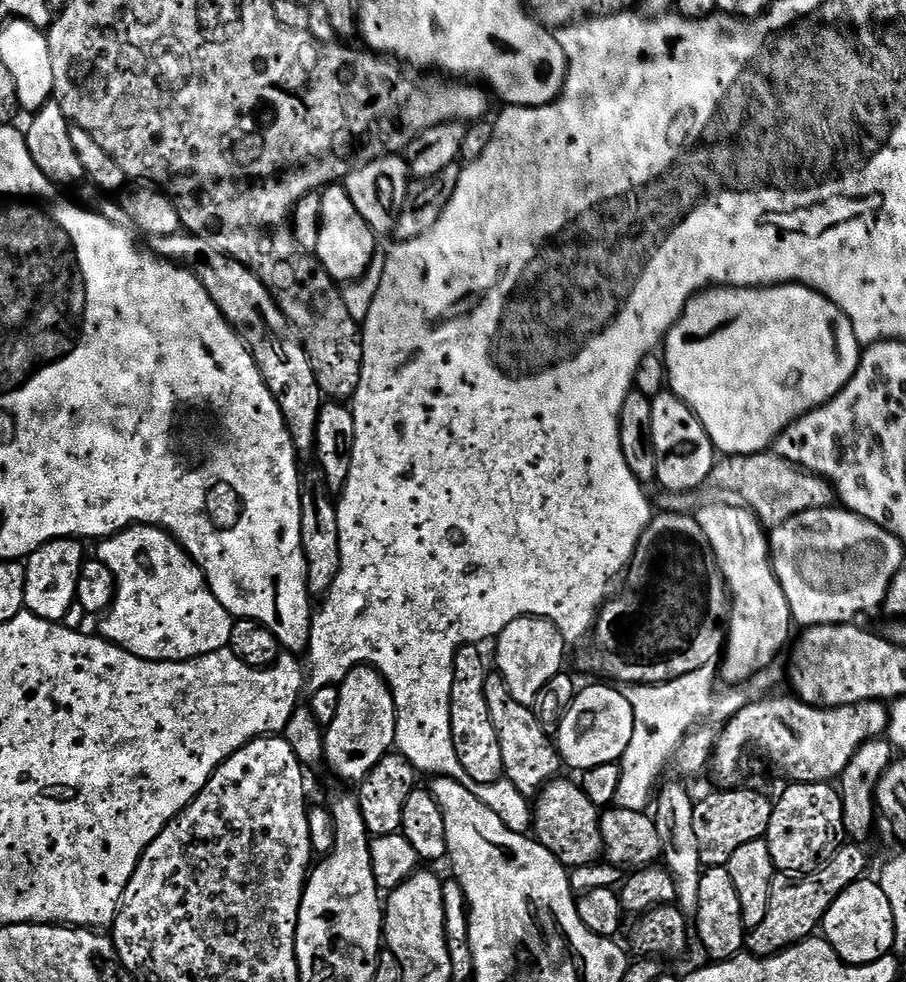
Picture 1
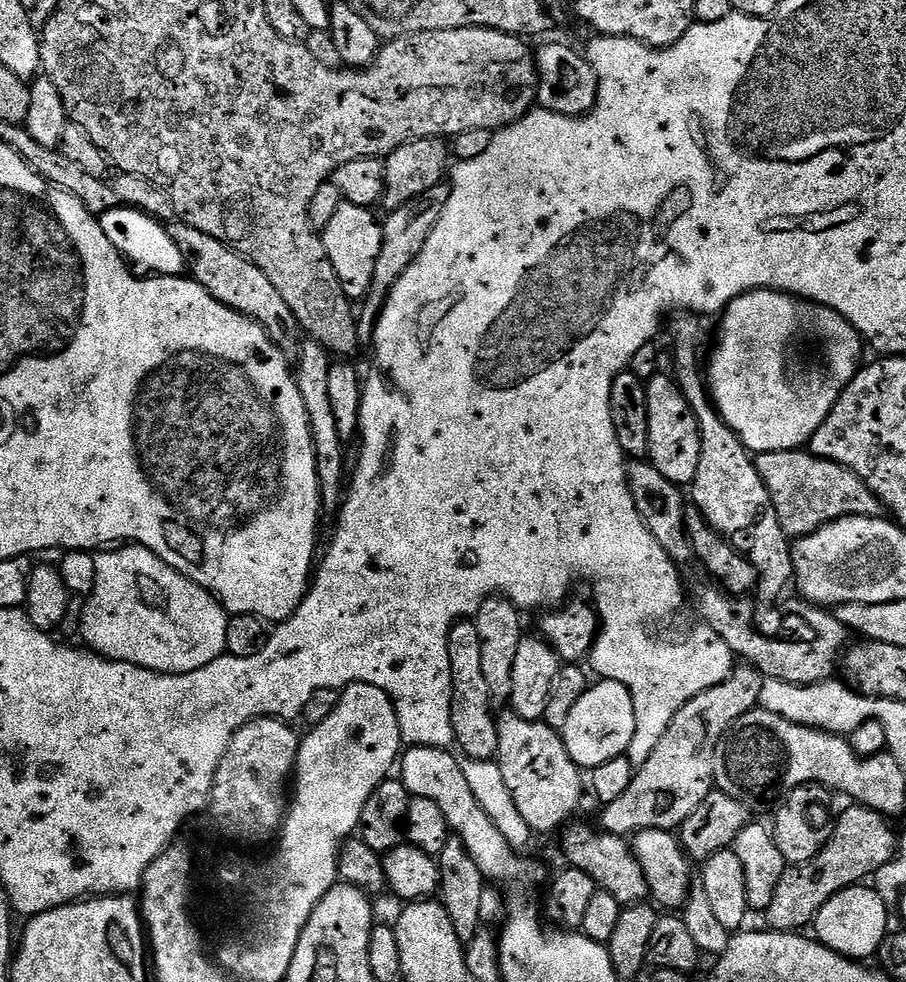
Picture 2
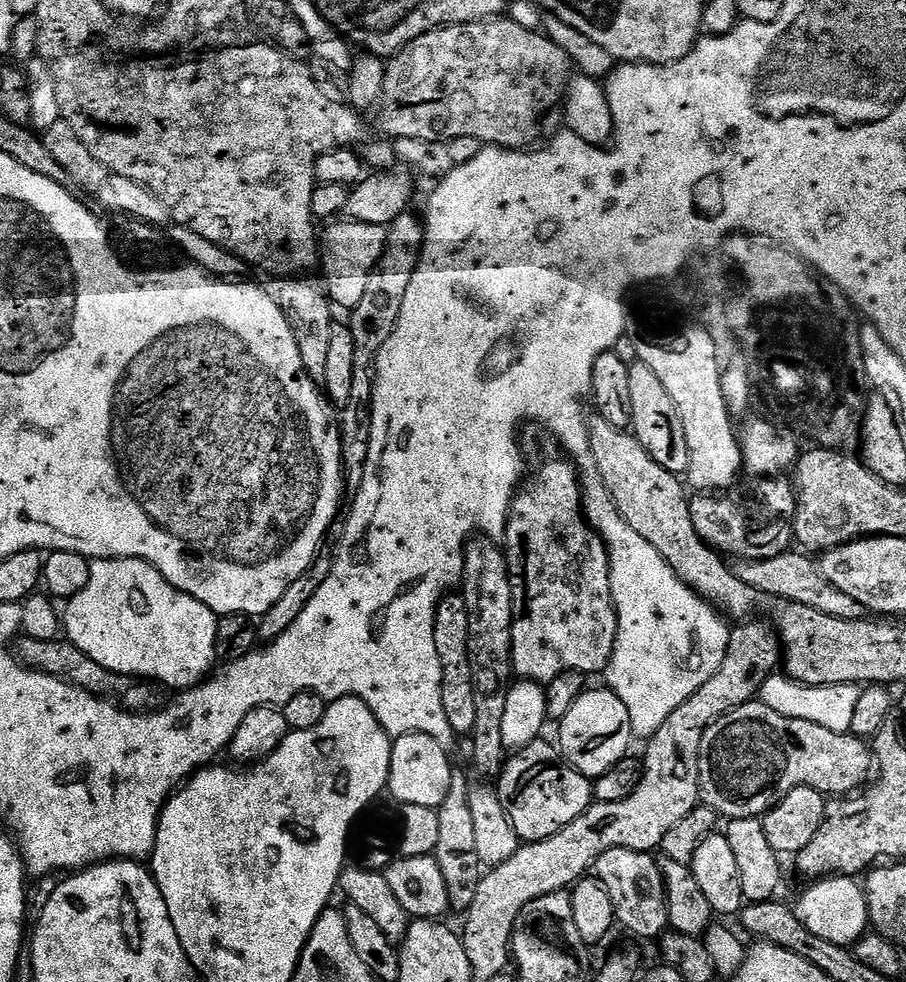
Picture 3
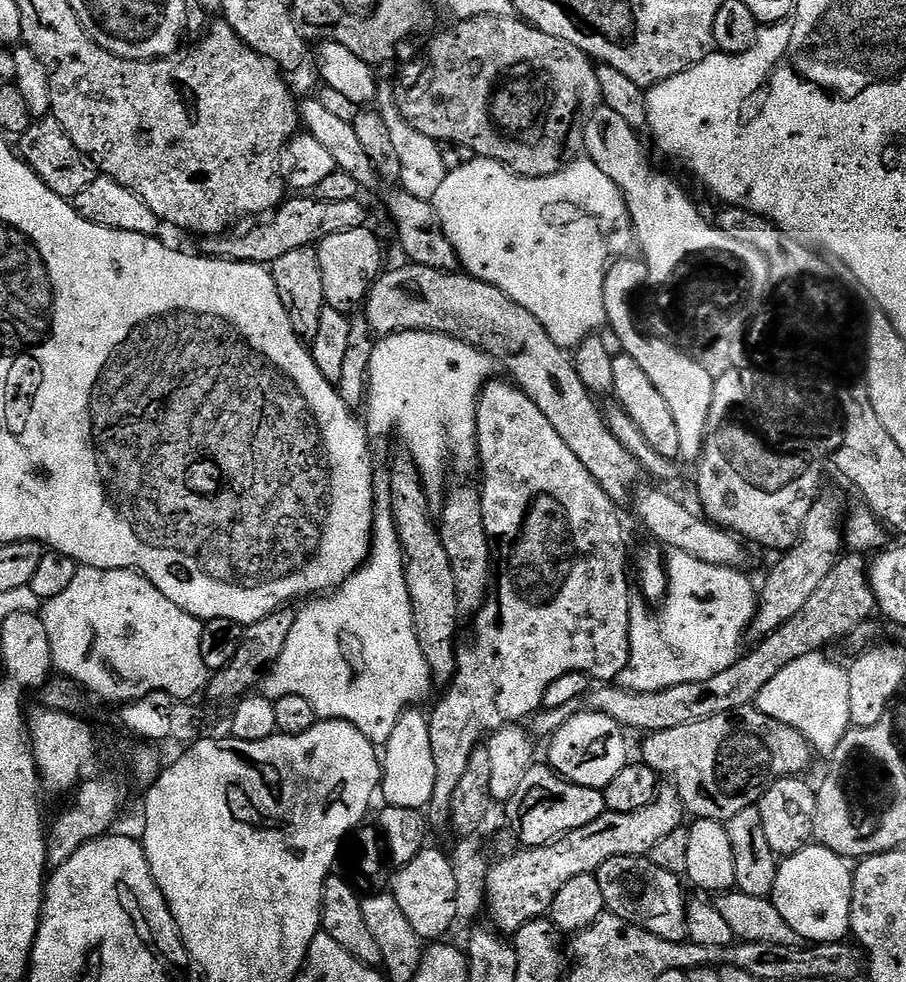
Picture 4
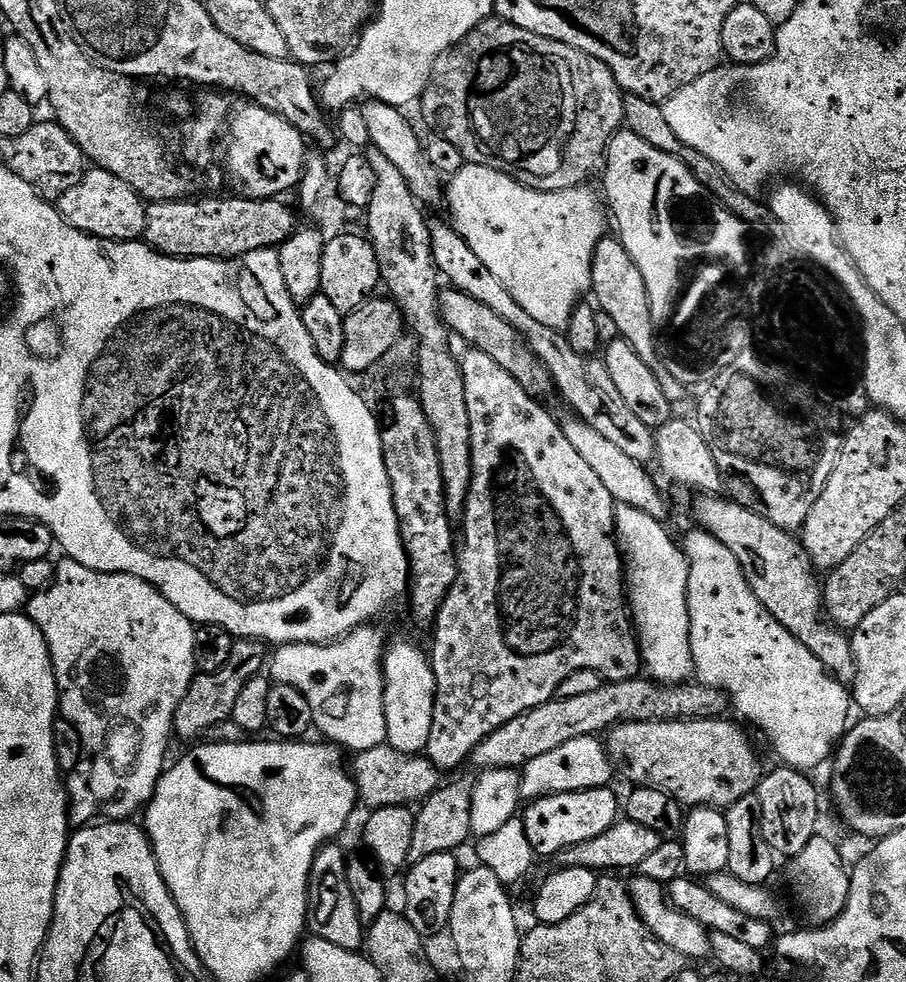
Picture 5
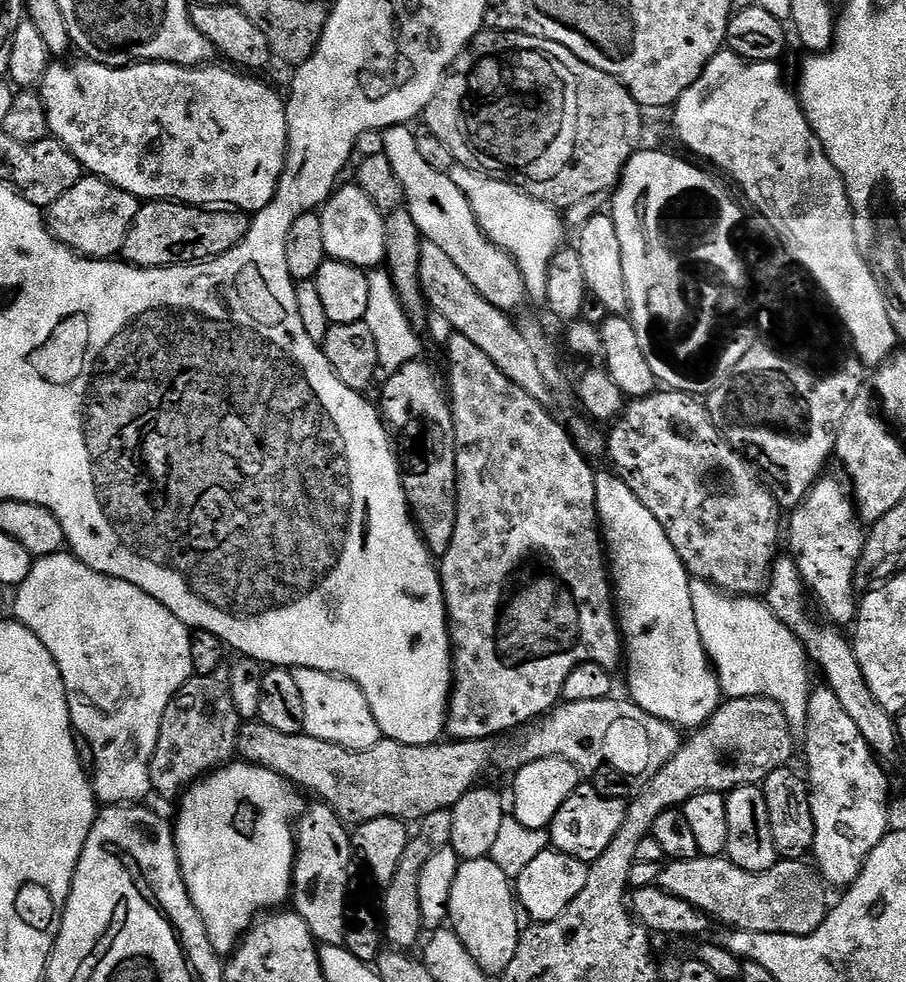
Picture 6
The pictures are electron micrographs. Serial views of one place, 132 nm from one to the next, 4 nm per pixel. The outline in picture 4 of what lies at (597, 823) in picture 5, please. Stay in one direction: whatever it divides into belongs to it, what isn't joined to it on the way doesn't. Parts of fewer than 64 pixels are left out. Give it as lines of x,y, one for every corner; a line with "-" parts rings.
544,762
535,763
526,772
522,786
518,786
504,808
509,822
513,824
511,827
518,833
519,843
530,848
551,844
567,832
594,822
606,810
603,791
571,784
563,776
555,775
551,765

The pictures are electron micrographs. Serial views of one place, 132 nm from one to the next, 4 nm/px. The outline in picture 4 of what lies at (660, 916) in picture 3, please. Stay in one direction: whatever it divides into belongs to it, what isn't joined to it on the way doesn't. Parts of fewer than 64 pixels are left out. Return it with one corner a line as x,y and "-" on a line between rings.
647,856
610,858
610,862
602,862
602,866
596,869
594,875
598,887
602,890
604,907
611,915
622,918
650,934
658,934
658,938
666,938
666,942
688,940
688,903
681,877
670,874
670,870
654,866
654,862

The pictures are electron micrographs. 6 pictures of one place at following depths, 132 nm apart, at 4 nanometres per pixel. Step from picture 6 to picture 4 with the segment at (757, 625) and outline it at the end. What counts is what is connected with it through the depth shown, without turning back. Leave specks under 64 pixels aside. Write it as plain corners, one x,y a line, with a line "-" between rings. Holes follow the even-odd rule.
675,550
674,558
676,564
667,565
668,594
659,605
660,613
655,616
644,602
633,603
630,610
630,658
618,681
619,687
630,692
657,692
686,682
706,682
706,678
714,678
722,667
720,644
740,640
744,632
746,636
756,615
757,589
752,589
751,582
740,573
739,567
727,568
702,562
694,554
686,554
686,550
-
823,651
811,652
784,668
778,680
780,709
775,709
774,715
778,722
801,732
817,753
831,754
852,727
850,678
845,665
835,664
824,655

